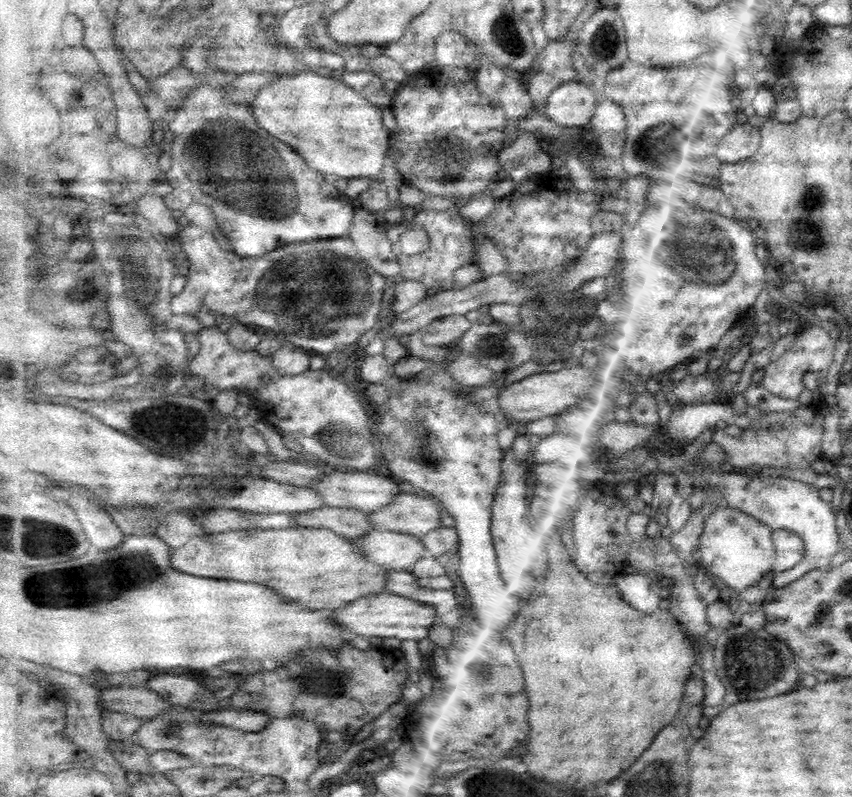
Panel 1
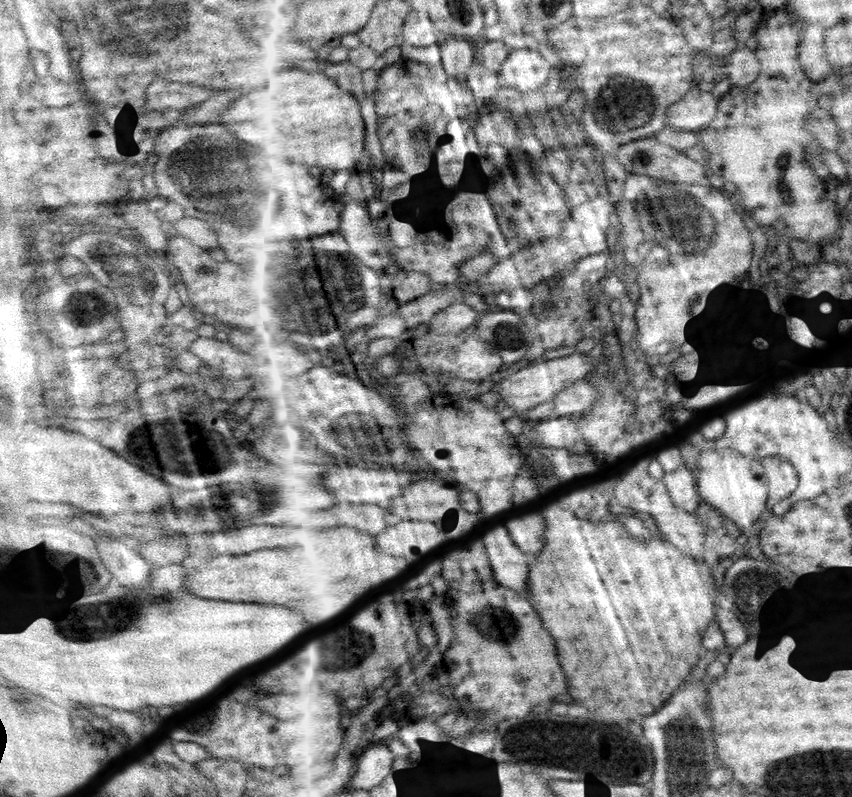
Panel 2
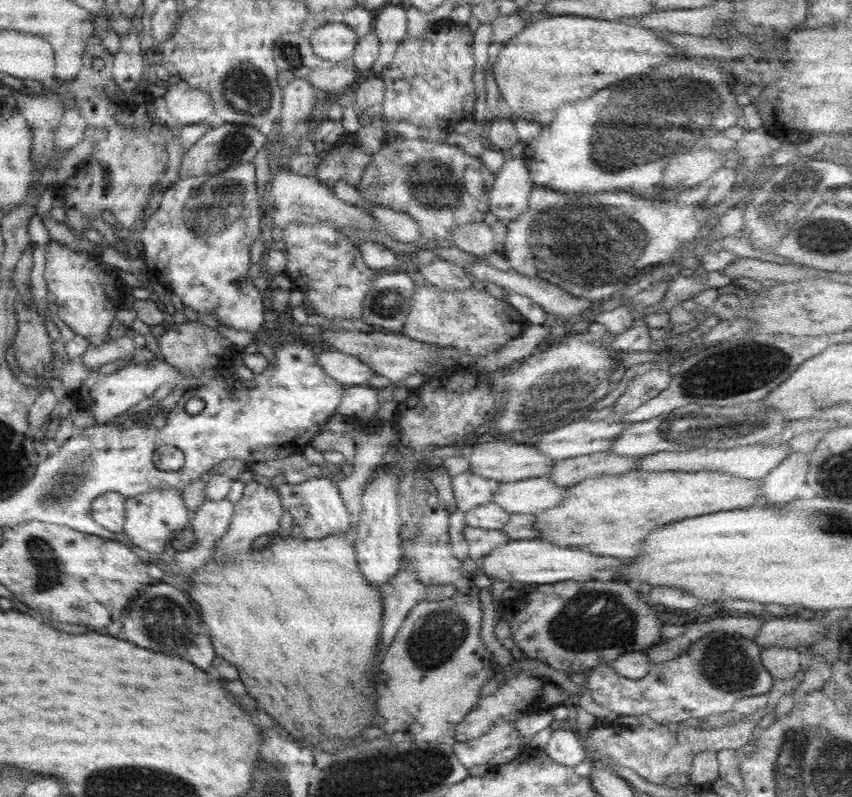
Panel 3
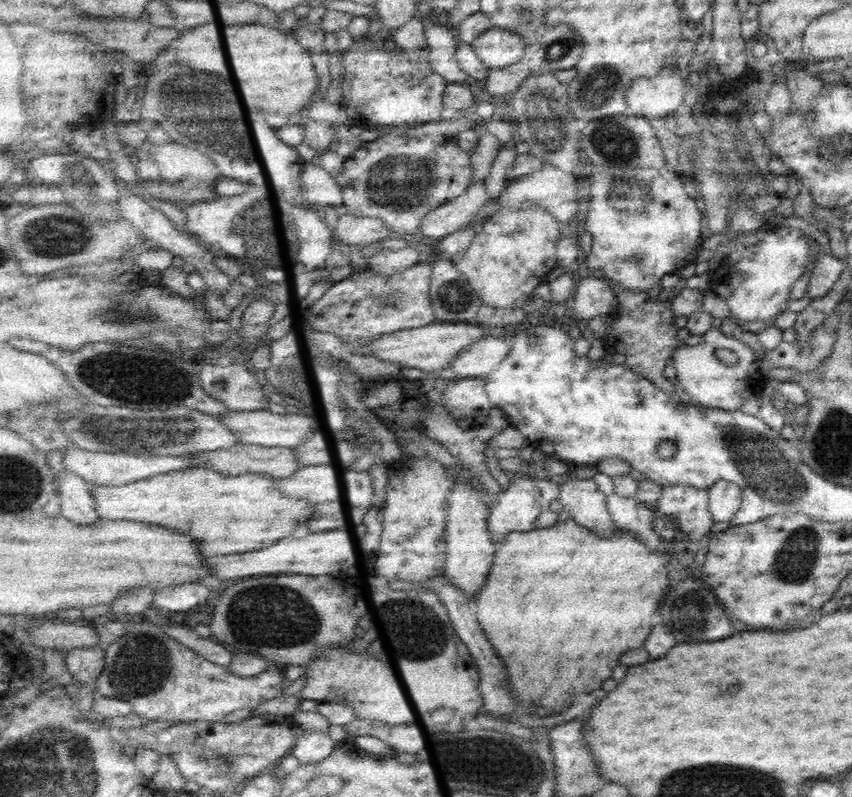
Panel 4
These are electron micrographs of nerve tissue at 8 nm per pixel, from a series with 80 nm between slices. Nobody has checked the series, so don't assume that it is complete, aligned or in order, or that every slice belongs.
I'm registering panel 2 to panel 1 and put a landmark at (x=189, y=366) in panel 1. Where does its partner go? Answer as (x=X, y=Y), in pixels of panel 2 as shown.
(x=192, y=379)

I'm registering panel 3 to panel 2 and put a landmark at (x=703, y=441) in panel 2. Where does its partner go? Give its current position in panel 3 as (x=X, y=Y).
(x=180, y=470)

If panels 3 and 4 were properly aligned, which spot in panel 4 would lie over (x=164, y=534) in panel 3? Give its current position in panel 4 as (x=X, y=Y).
(x=678, y=525)

